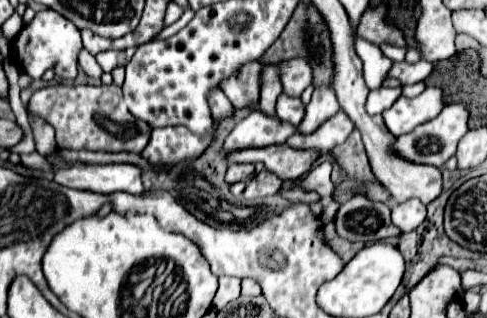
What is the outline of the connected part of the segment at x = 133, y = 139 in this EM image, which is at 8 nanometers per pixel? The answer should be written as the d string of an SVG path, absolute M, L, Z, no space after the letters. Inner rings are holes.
M55 85L33 93L29 115L41 117L55 129L59 149L73 151L107 151L107 153L141 153L149 143L151 127L145 121L133 119L125 107L119 85Z

